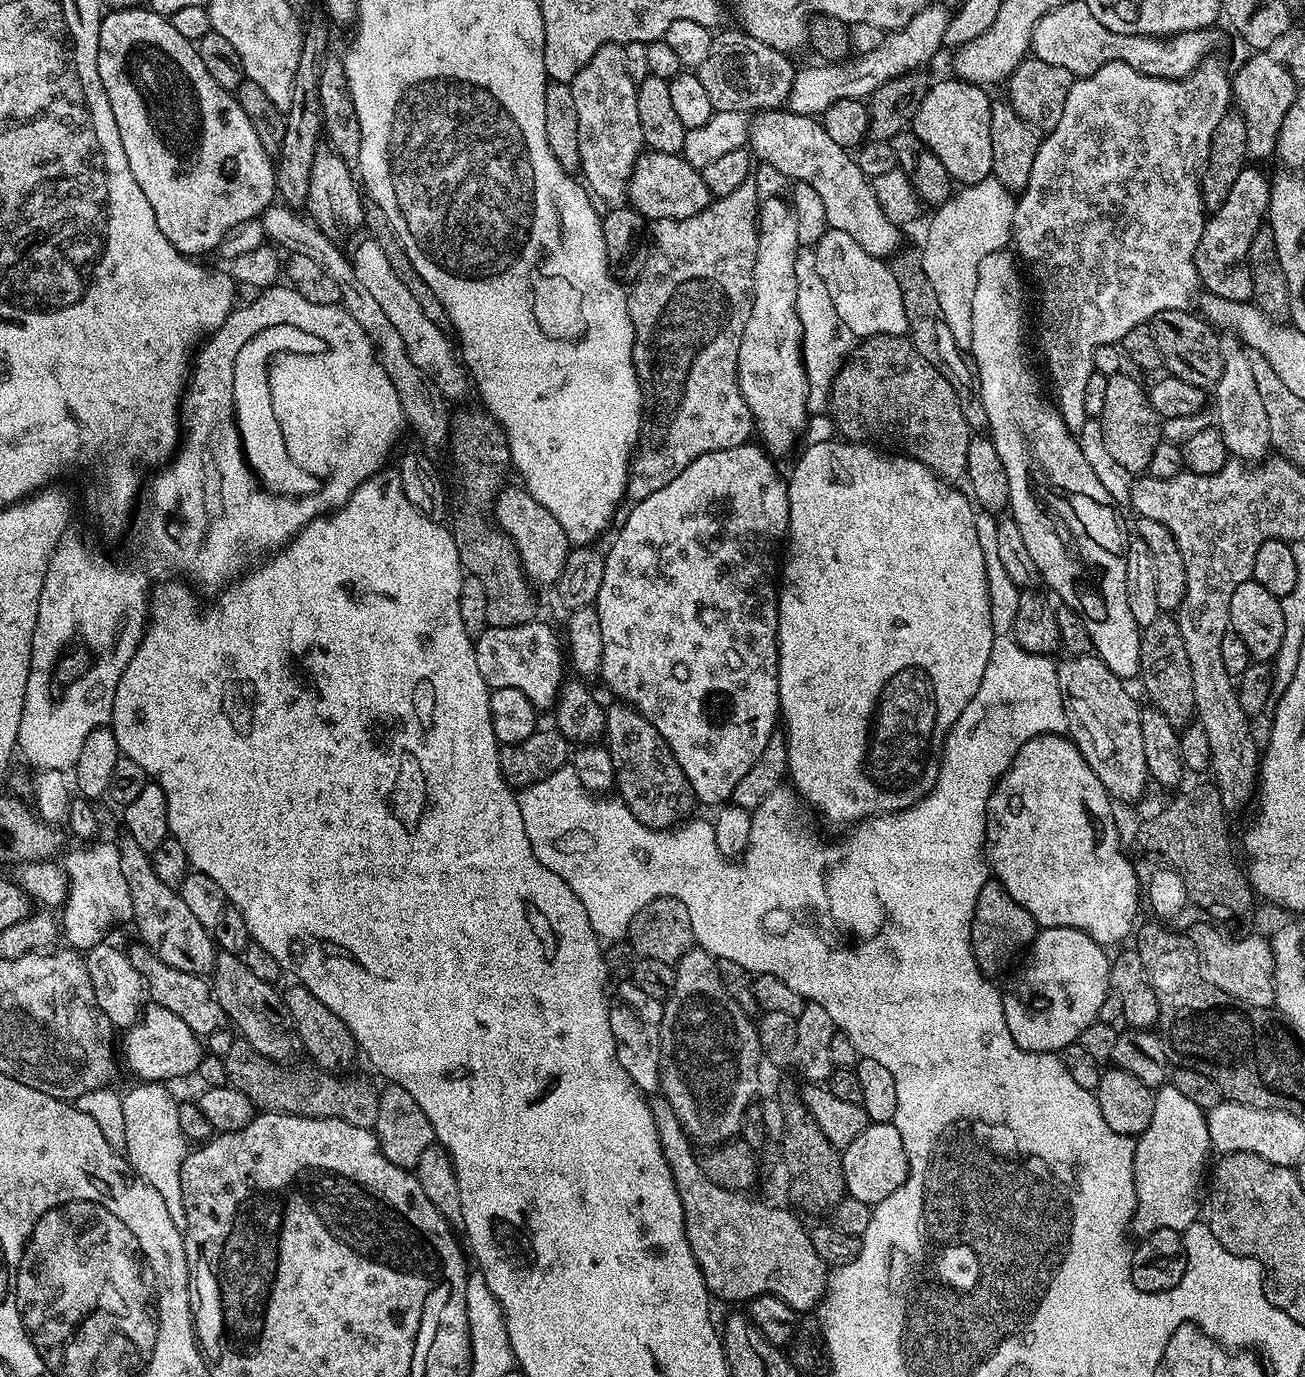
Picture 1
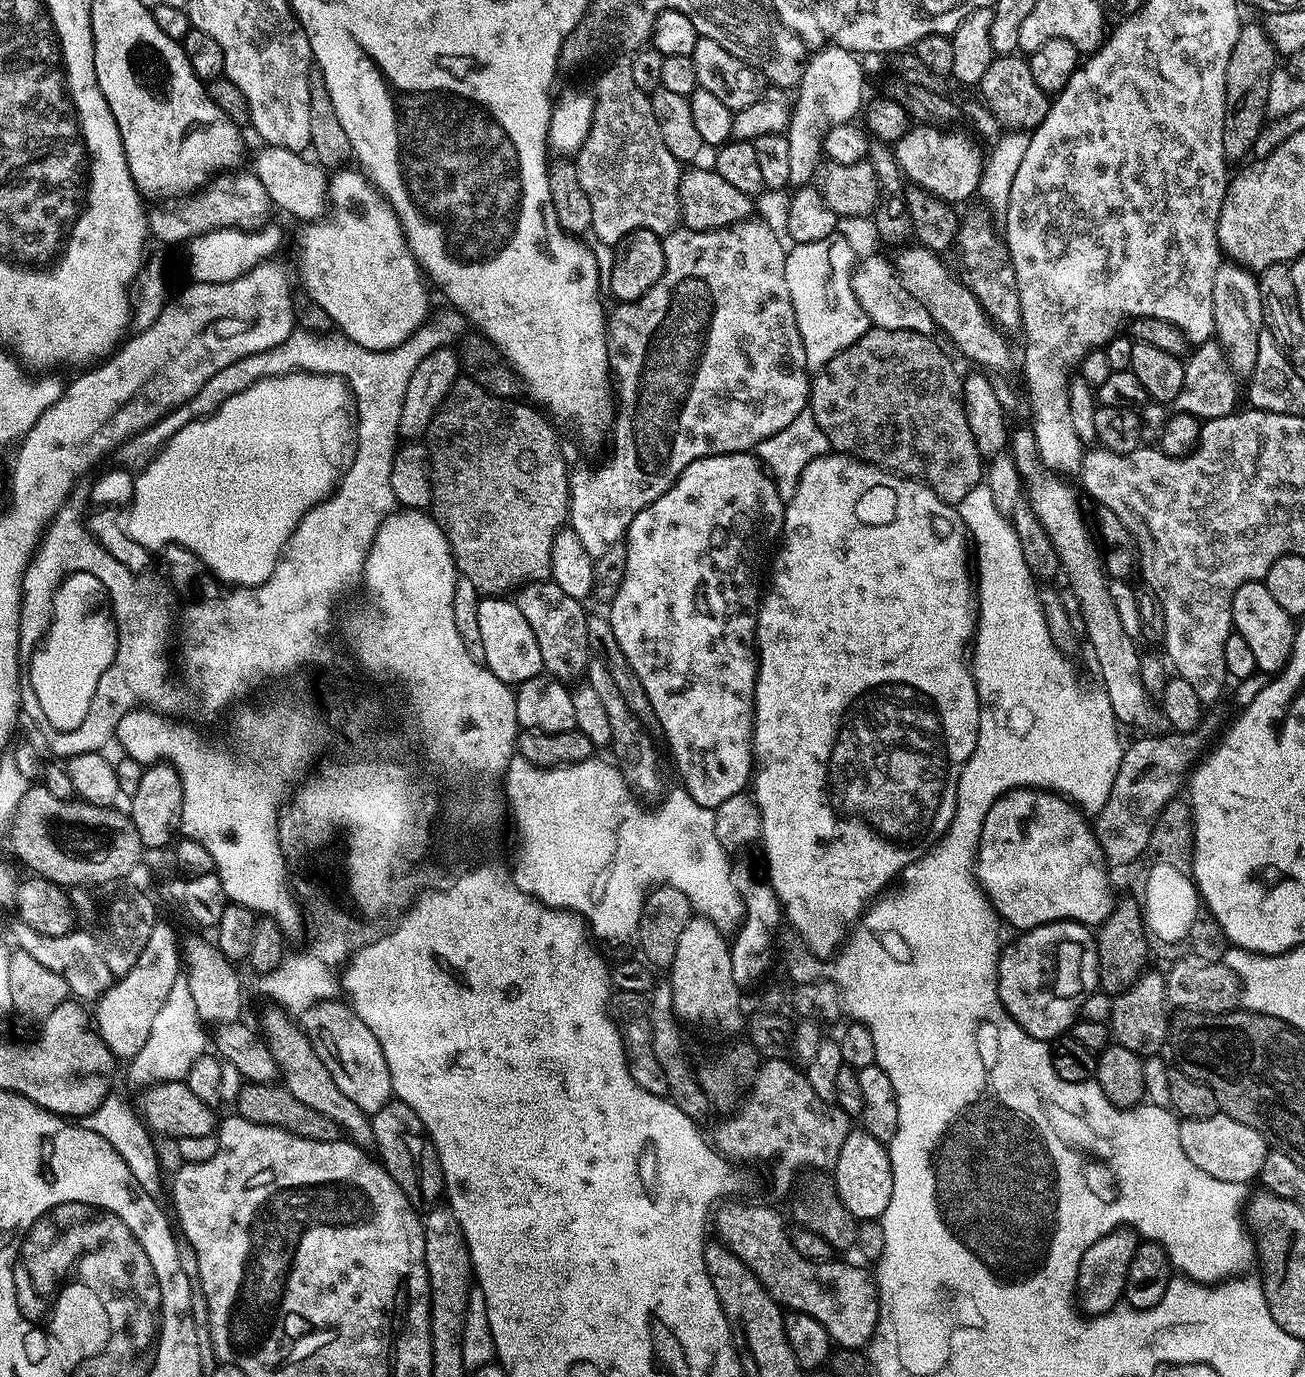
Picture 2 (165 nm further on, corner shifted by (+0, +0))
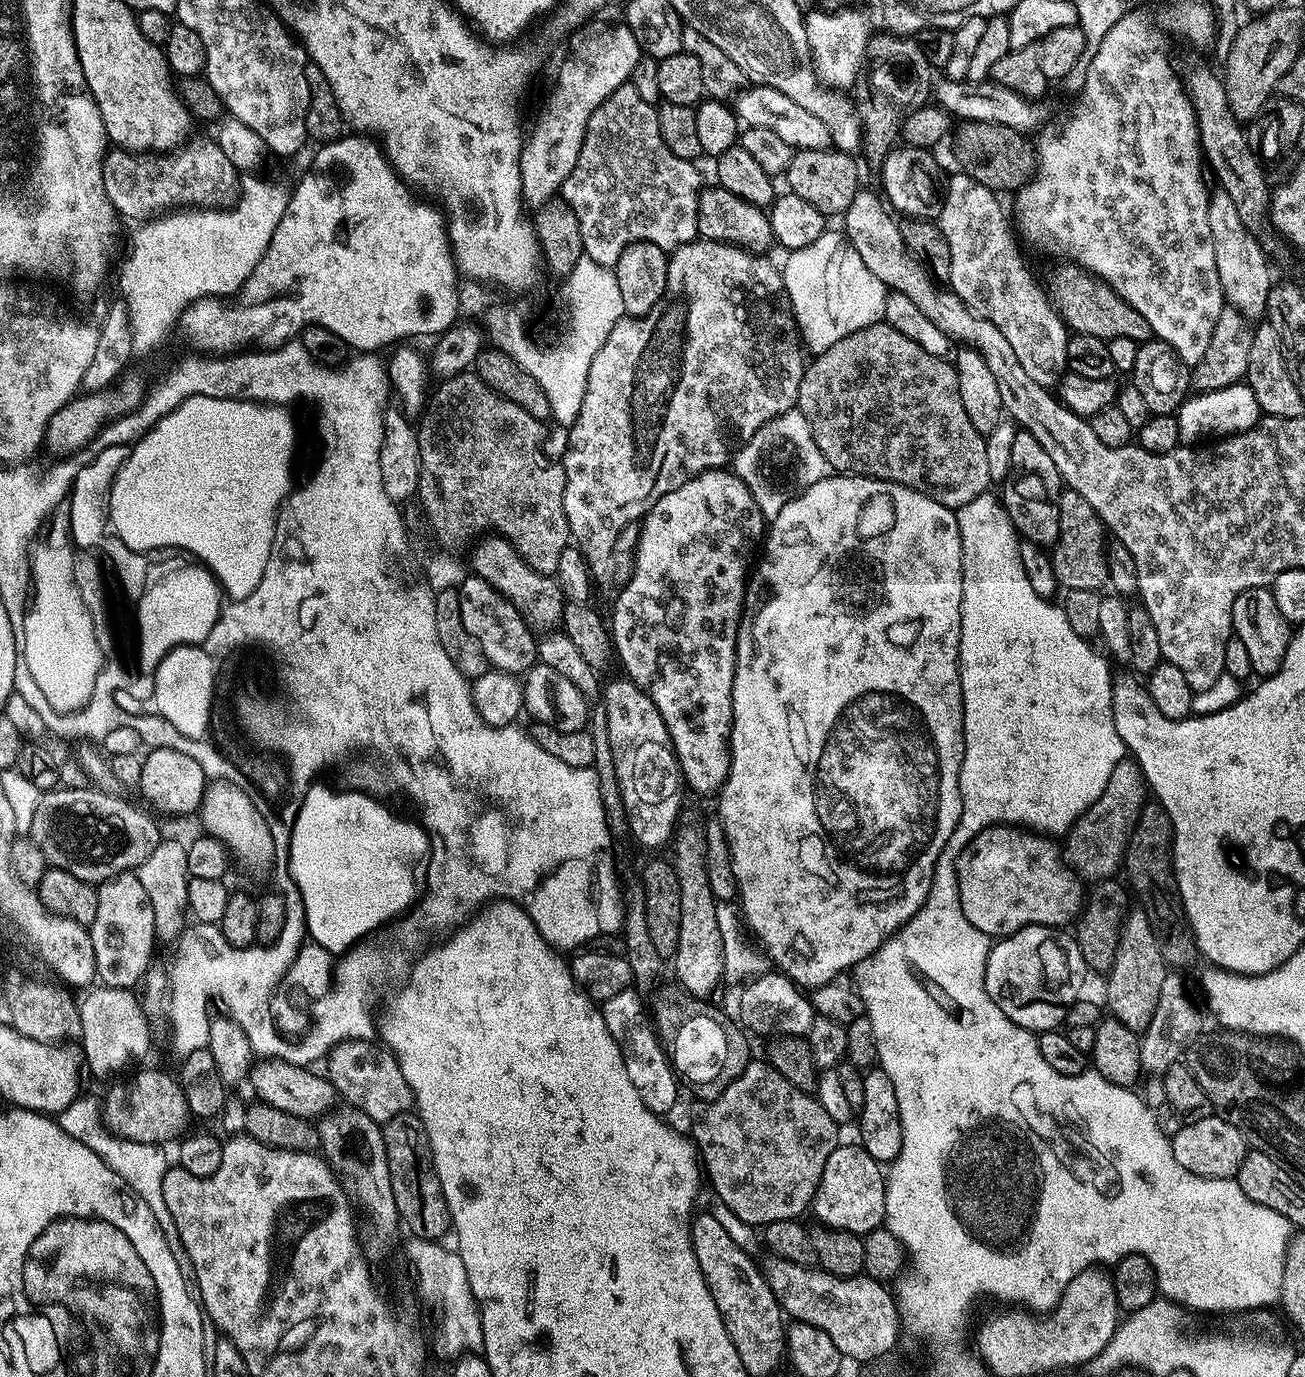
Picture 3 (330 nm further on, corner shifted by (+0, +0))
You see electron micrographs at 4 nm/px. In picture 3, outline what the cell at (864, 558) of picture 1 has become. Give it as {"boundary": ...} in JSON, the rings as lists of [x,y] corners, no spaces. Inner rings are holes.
{"boundary":[[[833,474],[833,475],[831,475],[831,476],[828,476],[828,477],[826,477],[826,478],[825,478],[825,479],[824,479],[824,480],[820,480],[820,481],[818,481],[818,482],[815,482],[815,483],[814,483],[814,484],[813,484],[813,485],[812,485],[812,486],[810,486],[810,487],[809,487],[809,488],[808,488],[808,489],[806,489],[806,490],[805,490],[805,491],[804,491],[804,492],[803,492],[803,493],[801,493],[801,495],[800,495],[800,496],[798,496],[798,497],[794,497],[794,498],[792,498],[792,500],[791,500],[791,501],[790,501],[790,502],[786,502],[786,506],[782,506],[782,514],[778,514],[778,518],[774,518],[774,519],[773,519],[773,520],[771,520],[771,521],[770,521],[770,527],[769,527],[769,528],[768,528],[768,529],[767,529],[767,532],[766,532],[766,535],[765,535],[765,536],[764,536],[764,537],[763,537],[763,540],[762,540],[762,551],[761,551],[761,552],[760,552],[760,553],[759,553],[759,556],[758,556],[758,559],[757,559],[757,560],[756,560],[756,561],[755,561],[755,564],[754,564],[754,571],[753,571],[753,572],[752,572],[752,573],[751,573],[751,575],[749,575],[749,578],[748,578],[748,587],[747,587],[747,588],[745,588],[745,589],[744,589],[744,613],[743,613],[743,614],[741,614],[741,616],[740,616],[740,625],[739,625],[739,626],[738,626],[738,634],[737,634],[737,635],[736,635],[736,665],[735,665],[735,666],[734,666],[734,686],[733,686],[733,687],[732,687],[732,733],[731,733],[731,734],[730,734],[730,738],[729,738],[729,739],[728,739],[728,746],[729,746],[729,749],[730,749],[730,753],[731,753],[731,756],[730,756],[730,758],[729,758],[729,766],[728,766],[728,777],[727,777],[727,778],[726,778],[726,780],[725,780],[725,782],[724,782],[724,785],[722,785],[722,786],[721,786],[721,787],[720,787],[720,790],[719,790],[719,793],[718,793],[718,799],[720,799],[720,817],[718,817],[718,820],[719,820],[719,823],[720,823],[720,824],[721,824],[721,825],[722,825],[722,827],[723,827],[723,829],[724,829],[724,837],[726,837],[726,838],[727,838],[727,839],[728,839],[728,859],[729,859],[729,860],[731,860],[731,862],[732,862],[732,873],[733,873],[733,874],[734,874],[734,878],[735,878],[735,879],[736,879],[736,890],[737,890],[737,893],[738,893],[738,905],[739,905],[739,909],[740,909],[740,911],[741,911],[741,913],[742,913],[742,920],[743,920],[743,923],[744,923],[744,924],[745,924],[745,925],[746,925],[746,928],[747,928],[747,931],[748,931],[748,932],[749,932],[749,930],[750,930],[750,931],[752,931],[752,932],[753,932],[753,934],[754,934],[754,935],[756,935],[756,936],[757,936],[757,938],[758,938],[758,939],[760,939],[760,940],[761,940],[761,942],[762,942],[762,943],[764,943],[764,948],[765,948],[765,950],[764,950],[764,949],[763,949],[763,951],[764,951],[764,952],[765,952],[765,953],[766,953],[766,956],[767,956],[767,959],[768,959],[768,960],[769,960],[769,961],[771,961],[771,963],[772,963],[772,964],[773,964],[773,965],[775,965],[775,967],[776,967],[776,968],[777,968],[777,969],[779,969],[779,971],[780,971],[780,972],[781,972],[781,973],[783,973],[783,974],[785,974],[785,975],[786,975],[786,976],[788,976],[788,977],[789,977],[789,979],[791,979],[791,980],[792,980],[792,981],[793,981],[793,983],[795,983],[795,984],[797,984],[797,985],[799,985],[799,987],[800,987],[800,988],[801,988],[801,989],[804,989],[804,990],[815,990],[815,989],[817,989],[817,988],[820,988],[820,987],[822,987],[822,985],[824,985],[824,984],[826,984],[826,983],[828,983],[828,982],[830,982],[830,981],[831,981],[831,980],[833,980],[833,979],[834,979],[834,978],[835,978],[835,976],[838,976],[838,975],[841,975],[841,974],[844,974],[844,973],[847,973],[847,972],[848,972],[848,971],[849,971],[849,970],[852,970],[852,969],[855,969],[855,967],[856,967],[856,964],[857,964],[857,963],[858,963],[858,962],[862,962],[862,961],[863,961],[863,960],[864,960],[864,959],[865,959],[865,958],[866,958],[866,957],[867,957],[867,956],[872,956],[872,955],[874,955],[874,954],[875,954],[875,953],[876,953],[876,951],[878,951],[878,950],[879,950],[879,949],[880,949],[880,948],[881,948],[881,947],[882,947],[882,945],[883,945],[883,944],[884,944],[884,943],[885,943],[885,942],[886,942],[886,941],[888,941],[888,938],[889,938],[889,936],[892,936],[892,935],[894,935],[894,933],[896,933],[896,932],[897,932],[897,930],[899,930],[899,929],[900,929],[900,928],[903,928],[903,927],[904,927],[904,925],[905,925],[905,924],[907,924],[907,923],[908,923],[908,921],[909,921],[909,920],[911,920],[911,918],[912,918],[912,916],[913,916],[913,915],[915,915],[915,913],[916,913],[916,911],[917,911],[917,910],[919,910],[919,909],[920,909],[920,907],[922,907],[922,905],[923,905],[923,904],[924,904],[924,903],[925,903],[925,902],[926,902],[926,898],[927,898],[927,897],[928,897],[928,891],[930,891],[930,890],[931,890],[931,889],[932,889],[932,875],[933,875],[933,874],[934,874],[934,870],[935,870],[935,869],[936,869],[936,863],[937,863],[937,862],[938,862],[938,858],[939,858],[939,857],[940,857],[940,855],[941,855],[941,854],[942,854],[942,850],[943,850],[943,849],[944,849],[944,847],[945,847],[945,846],[946,846],[946,842],[947,842],[947,841],[948,841],[948,839],[949,839],[949,838],[950,838],[950,834],[954,834],[954,826],[958,826],[958,818],[959,818],[959,817],[960,817],[960,815],[961,815],[961,814],[962,814],[962,810],[963,810],[963,809],[964,809],[964,803],[963,803],[963,802],[962,802],[962,798],[961,798],[961,797],[960,797],[960,767],[961,767],[961,766],[962,766],[962,758],[963,758],[963,757],[964,757],[964,707],[963,707],[963,706],[962,706],[962,686],[961,686],[961,685],[960,685],[960,631],[961,631],[961,630],[962,630],[962,614],[961,614],[961,613],[960,613],[960,611],[961,611],[961,610],[962,610],[962,594],[963,594],[963,593],[964,593],[964,587],[963,587],[963,586],[962,586],[962,558],[963,558],[963,557],[964,557],[964,555],[963,555],[963,554],[962,554],[962,542],[961,542],[961,541],[960,541],[960,531],[959,531],[959,530],[958,530],[958,522],[957,522],[957,521],[956,521],[956,514],[955,514],[955,511],[953,511],[953,509],[951,509],[951,508],[947,508],[947,507],[946,507],[946,506],[942,506],[942,505],[941,505],[941,504],[939,504],[939,503],[938,503],[938,502],[934,502],[934,498],[930,498],[930,497],[929,497],[929,496],[924,496],[924,495],[923,495],[923,494],[921,494],[921,493],[920,493],[920,492],[915,492],[915,490],[913,490],[913,489],[912,489],[912,488],[906,488],[906,487],[904,487],[904,486],[902,486],[902,485],[901,485],[901,484],[894,484],[894,483],[892,483],[892,482],[890,482],[890,481],[889,481],[889,480],[876,480],[876,479],[874,479],[874,477],[873,477],[873,476],[858,476],[858,475],[855,475],[855,474]]]}

